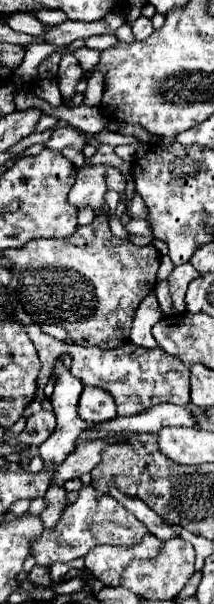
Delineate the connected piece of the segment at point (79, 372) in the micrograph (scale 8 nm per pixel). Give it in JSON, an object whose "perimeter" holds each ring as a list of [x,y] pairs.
{"perimeter":[[[28,326],[28,334],[34,340],[34,346],[38,348],[42,368],[37,378],[37,386],[44,388],[50,379],[52,364],[58,356],[58,352],[74,354],[72,356],[72,374],[80,378],[86,386],[100,386],[106,392],[112,394],[118,406],[120,416],[132,416],[136,412],[144,412],[146,408],[158,404],[158,402],[172,402],[172,404],[190,404],[190,376],[188,368],[181,360],[174,356],[168,356],[162,348],[142,348],[132,342],[126,342],[124,346],[102,350],[102,348],[86,348],[78,344],[66,344],[56,340],[48,334],[44,334],[38,326]]]}

